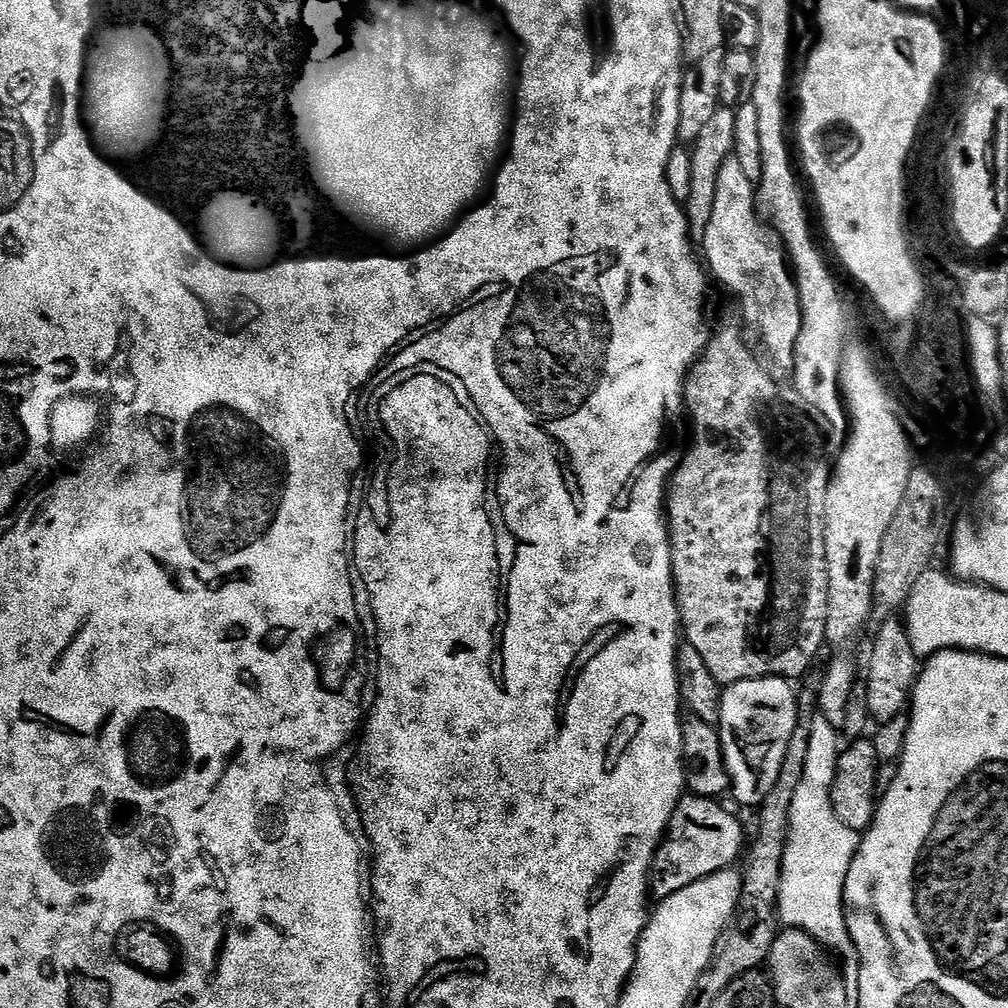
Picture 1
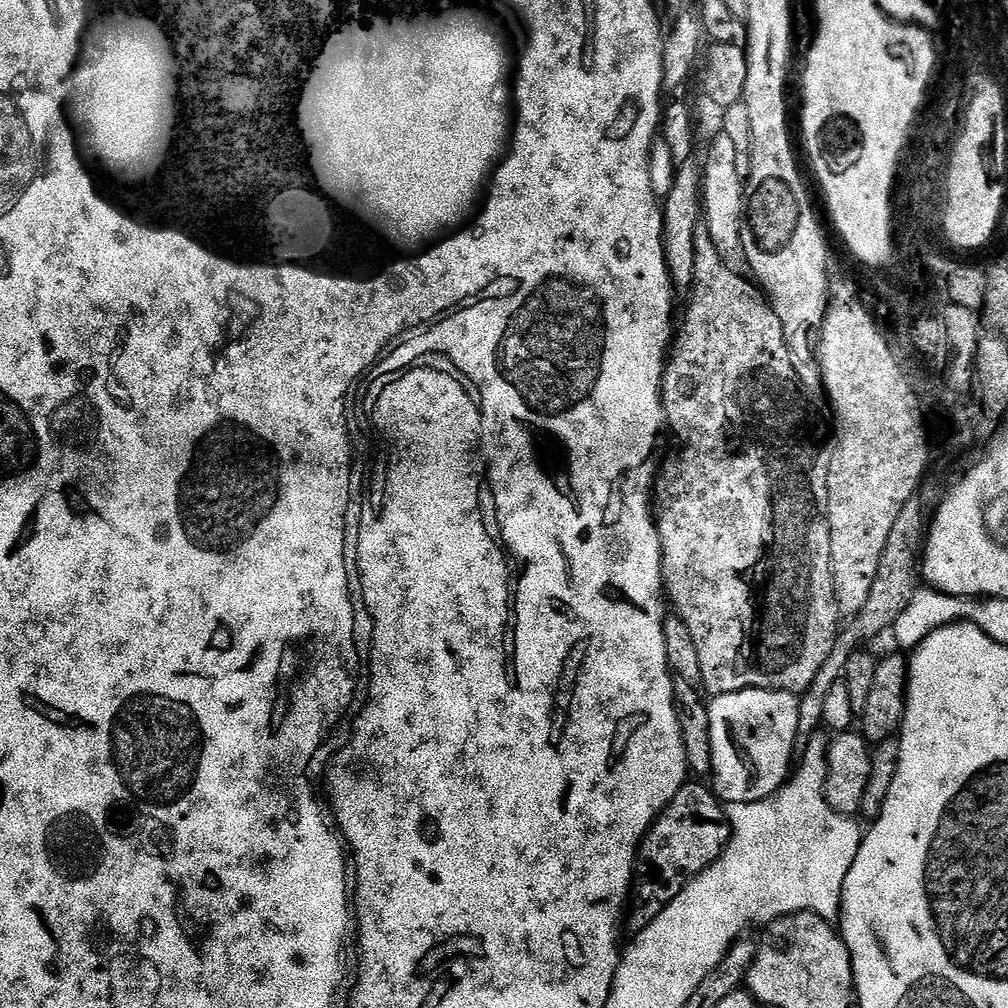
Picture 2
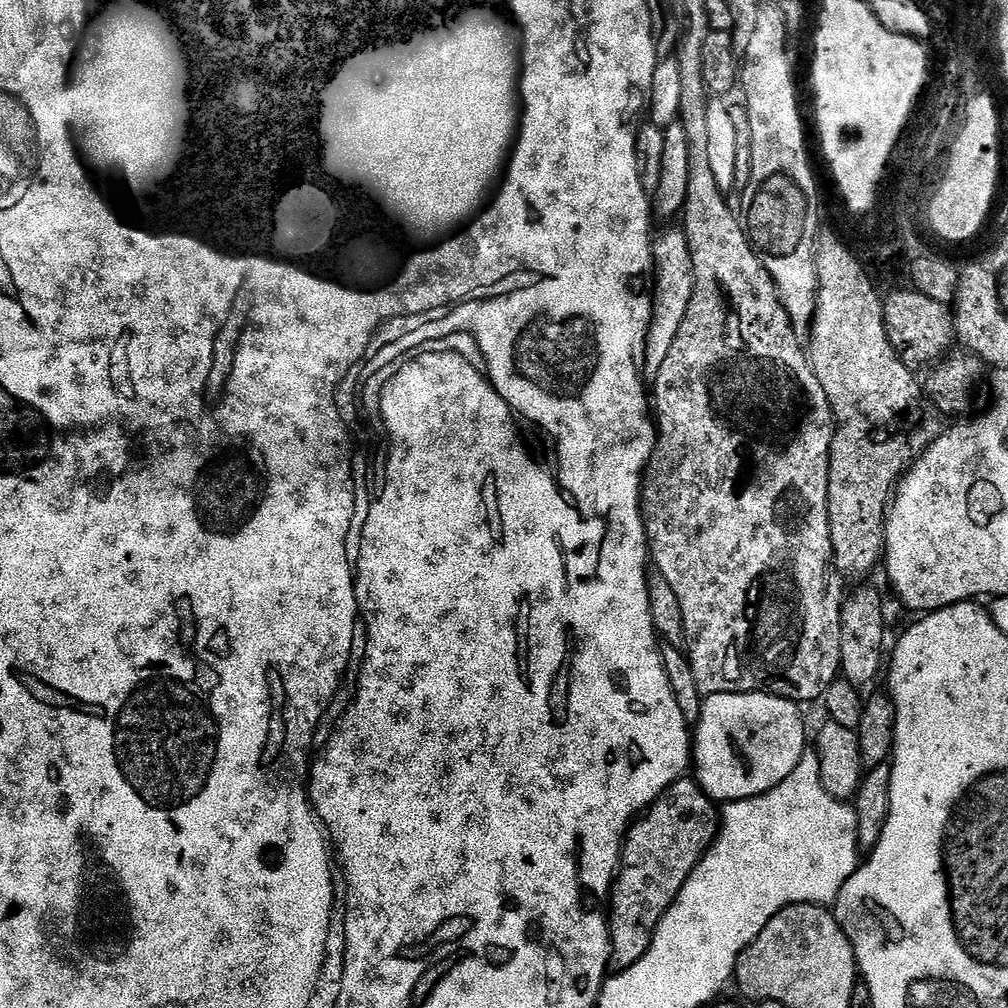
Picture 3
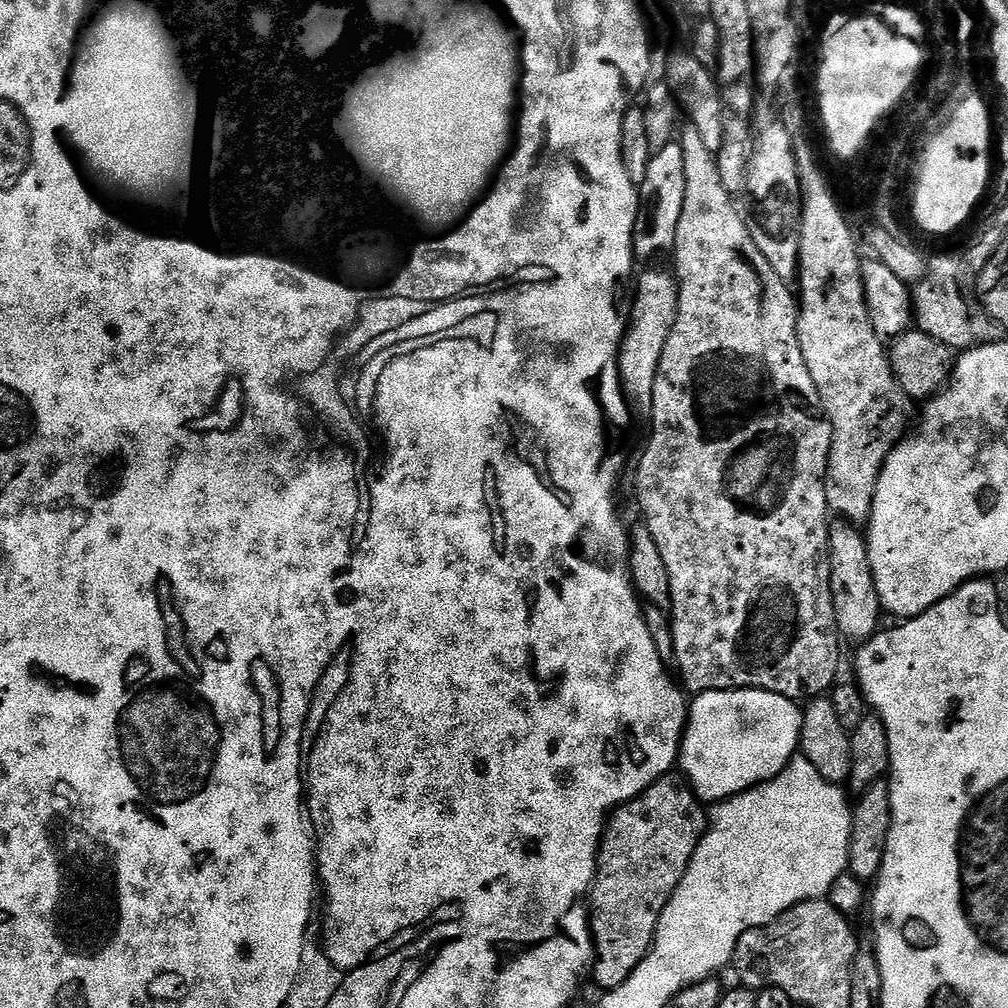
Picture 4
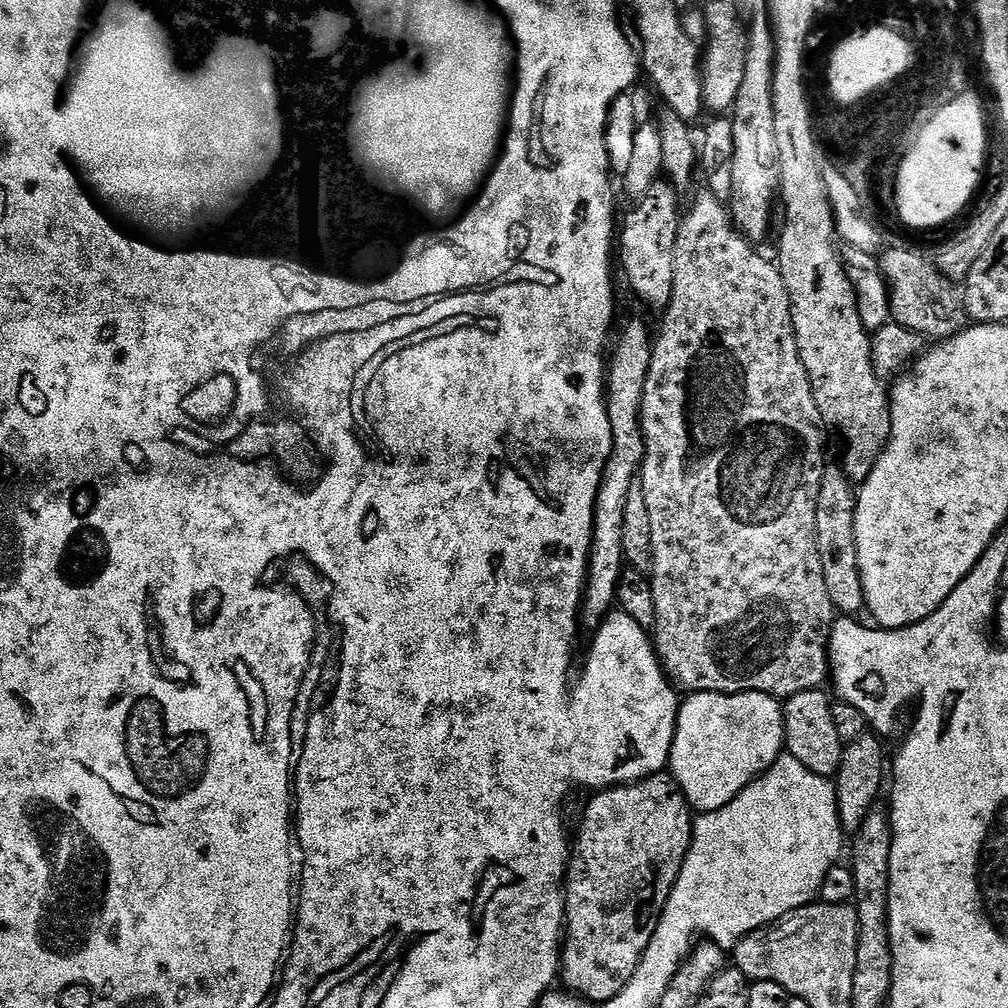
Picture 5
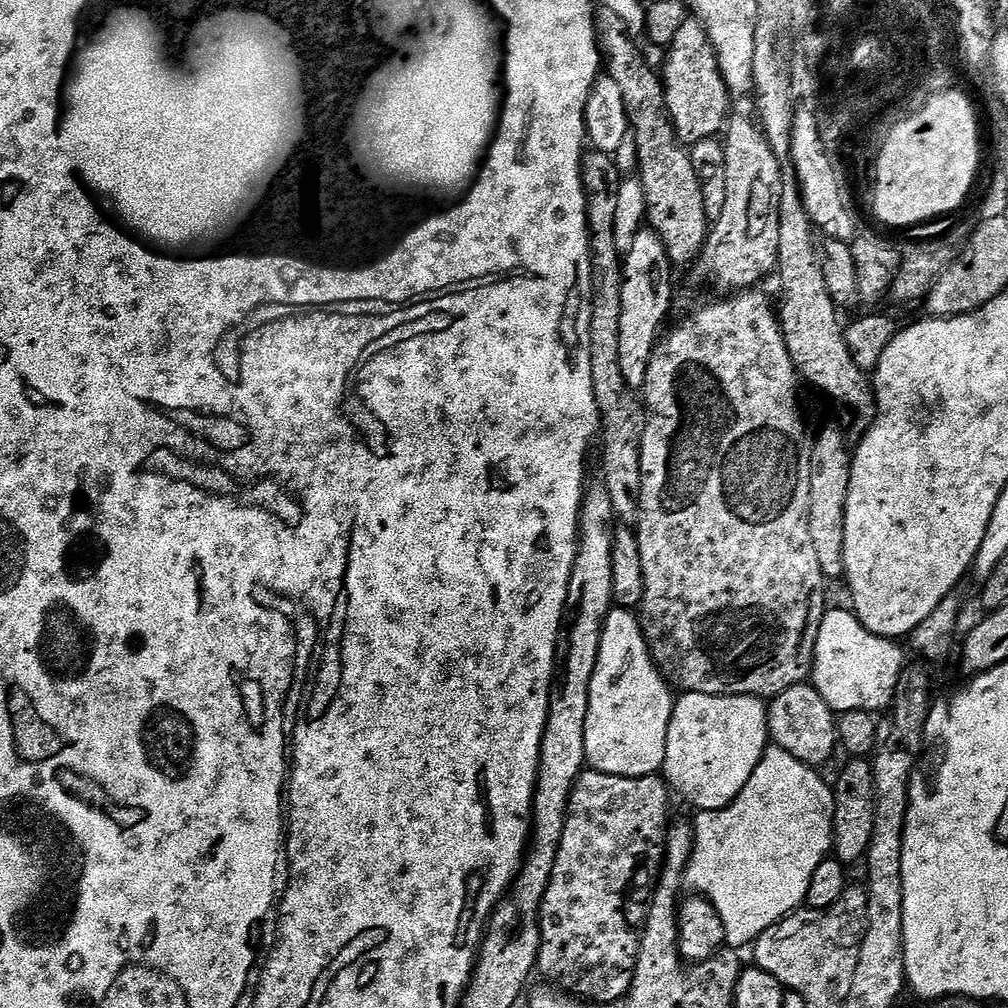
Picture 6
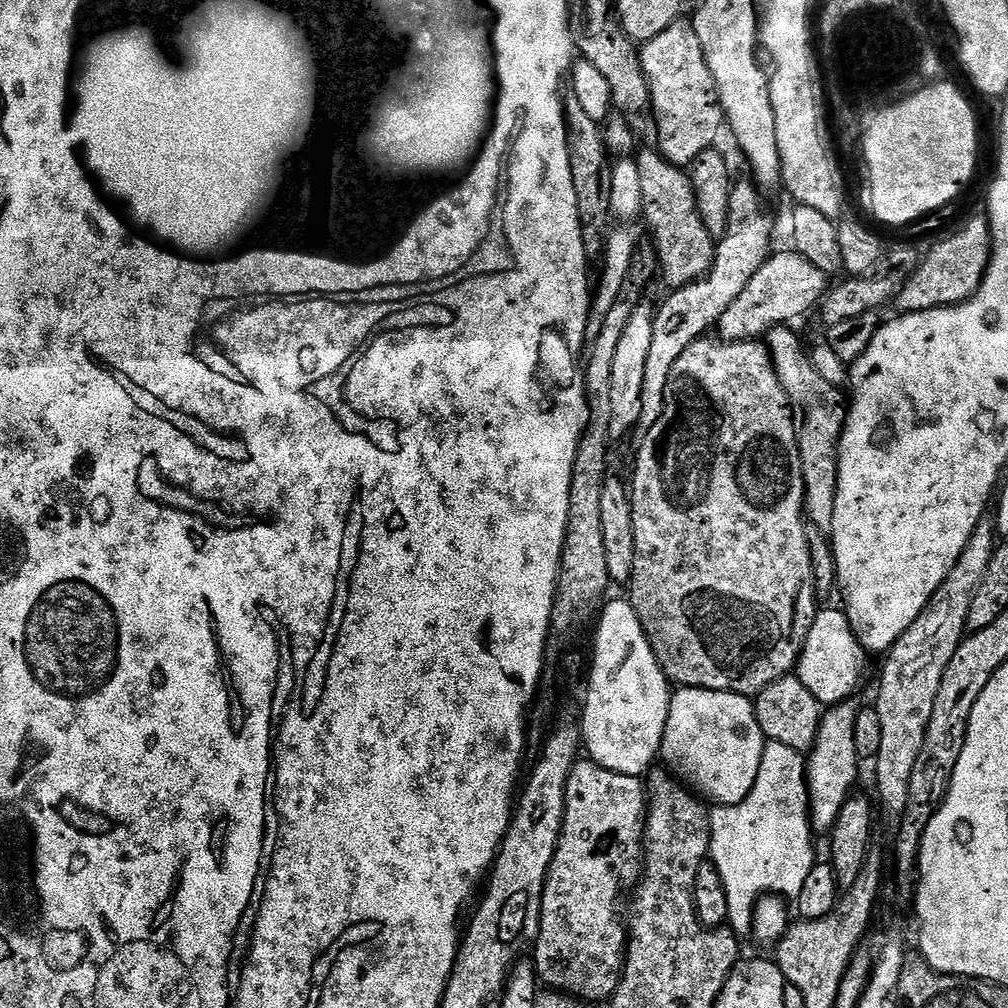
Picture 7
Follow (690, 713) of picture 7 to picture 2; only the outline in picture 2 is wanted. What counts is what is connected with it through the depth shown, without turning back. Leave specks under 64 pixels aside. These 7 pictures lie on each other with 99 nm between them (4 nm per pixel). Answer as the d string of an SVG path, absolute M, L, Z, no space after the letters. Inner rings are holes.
M751 688L741 692L721 692L711 699L708 704L712 742L710 784L716 795L725 805L749 804L776 795L789 779L794 764L792 751L799 737L800 701L797 693Z

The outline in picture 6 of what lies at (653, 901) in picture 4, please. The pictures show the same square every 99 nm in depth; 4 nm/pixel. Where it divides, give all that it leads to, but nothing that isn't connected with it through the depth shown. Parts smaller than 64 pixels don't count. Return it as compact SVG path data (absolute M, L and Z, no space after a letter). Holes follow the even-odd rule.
M585 770L576 779L576 785L572 788L572 796L568 799L568 817L560 849L554 858L554 870L550 874L550 882L546 886L544 900L540 903L540 953L536 959L536 967L539 975L544 975L541 977L547 983L596 1006L597 1004L612 1004L615 1000L616 1003L623 1001L624 997L628 995L640 953L641 925L646 920L646 906L651 905L652 898L656 894L656 885L660 883L660 872L664 868L670 827L668 792L670 796L669 785L660 774L655 776L615 776L605 772Z

